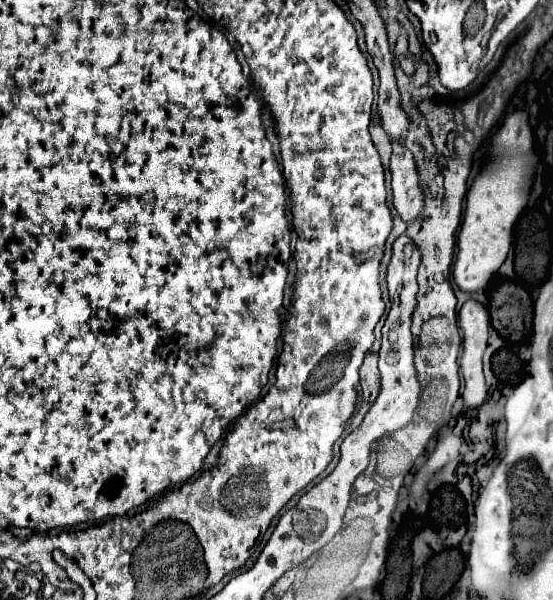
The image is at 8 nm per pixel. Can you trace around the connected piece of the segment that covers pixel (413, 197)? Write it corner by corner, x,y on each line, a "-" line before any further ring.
395,142
391,156
391,188
393,188
393,206
405,222
415,220
423,212
423,188
417,174
417,164
413,154

